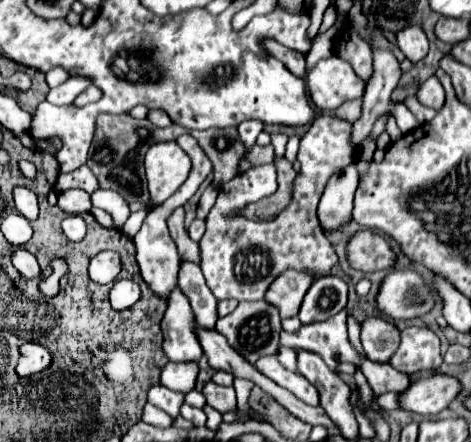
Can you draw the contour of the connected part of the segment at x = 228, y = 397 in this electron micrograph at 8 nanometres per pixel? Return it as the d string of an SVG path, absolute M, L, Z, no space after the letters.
M209 380L205 386L203 386L203 394L207 398L207 404L211 408L215 408L217 412L229 412L237 406L237 400L235 400L235 388L233 386L219 386L215 384L213 380Z

